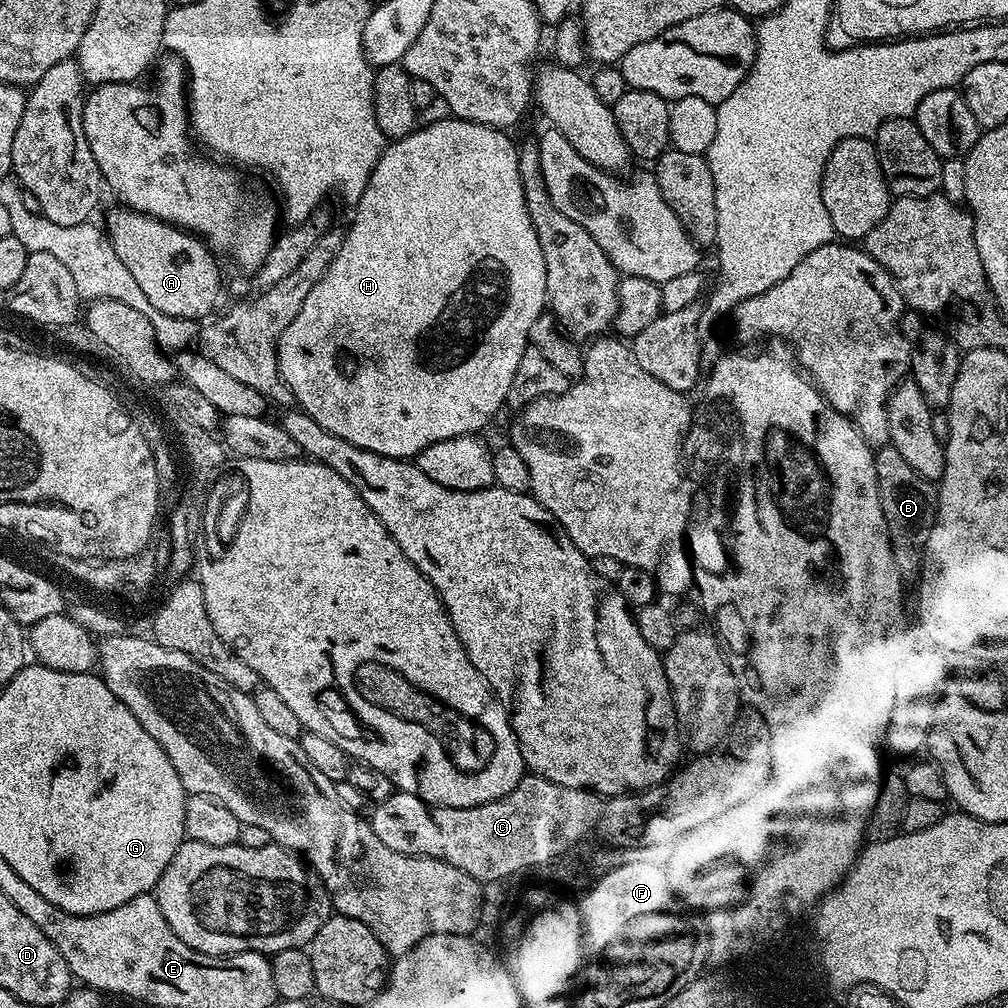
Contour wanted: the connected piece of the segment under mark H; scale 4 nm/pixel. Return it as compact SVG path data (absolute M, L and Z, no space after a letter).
M447 119L436 120L433 124L426 125L425 128L424 125L417 127L416 131L411 132L408 136L403 136L400 140L391 141L385 147L384 153L378 158L378 162L370 174L370 182L366 186L362 198L354 206L353 212L356 213L352 216L352 225L347 225L342 250L338 250L338 254L334 254L334 262L330 262L326 274L322 274L318 286L314 286L314 290L310 290L310 294L306 294L306 302L302 302L302 310L298 310L298 318L294 318L294 322L290 322L290 326L286 326L286 330L276 342L276 361L280 367L280 377L294 394L300 411L310 414L310 418L314 418L314 422L318 422L318 426L322 426L322 430L336 434L338 438L344 438L346 442L352 442L354 446L358 446L362 450L370 450L374 454L382 454L386 458L394 458L395 460L415 458L426 446L434 446L434 442L442 442L446 438L458 438L459 436L479 433L481 431L479 428L486 427L499 414L500 407L502 409L505 407L510 382L514 382L514 370L518 370L518 362L522 362L522 354L530 346L528 338L530 326L534 326L536 319L546 311L548 299L546 258L542 258L542 246L538 246L538 234L534 234L534 222L530 222L530 210L526 210L526 194L522 194L522 178L518 170L520 153L517 145L515 143L512 145L507 131L469 120Z

